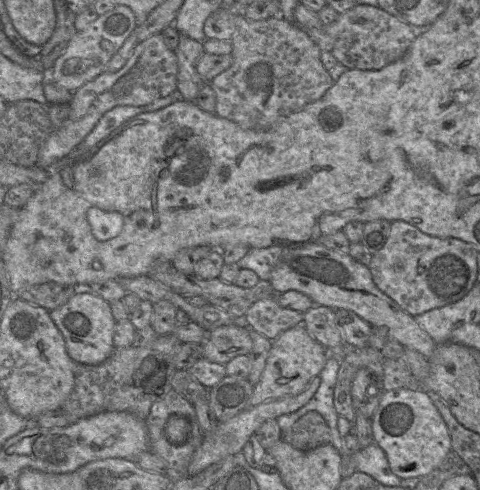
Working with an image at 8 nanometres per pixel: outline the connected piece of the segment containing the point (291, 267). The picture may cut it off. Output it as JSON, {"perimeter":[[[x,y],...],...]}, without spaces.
{"perimeter":[[[319,242],[285,247],[273,267],[269,282],[276,294],[296,290],[308,296],[315,306],[345,309],[357,314],[372,327],[384,329],[404,348],[410,348],[429,359],[437,344],[396,302],[374,283],[369,268],[352,258],[324,247]]]}

